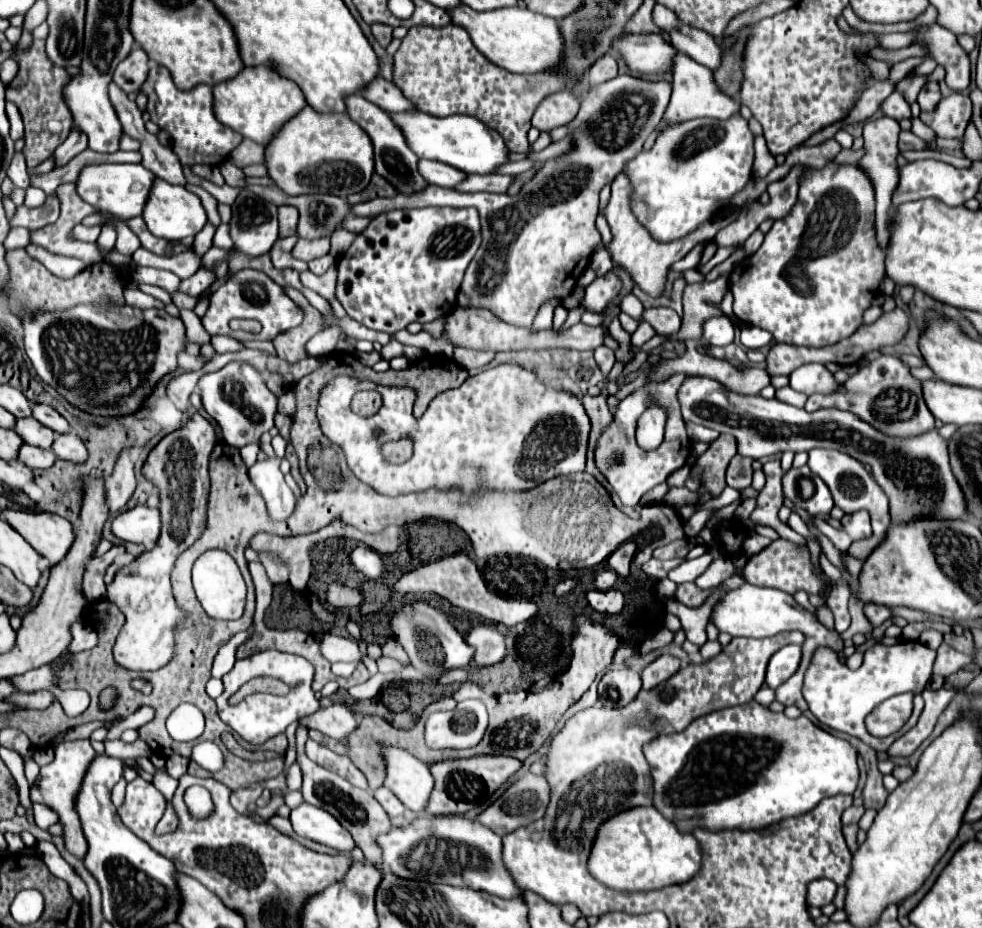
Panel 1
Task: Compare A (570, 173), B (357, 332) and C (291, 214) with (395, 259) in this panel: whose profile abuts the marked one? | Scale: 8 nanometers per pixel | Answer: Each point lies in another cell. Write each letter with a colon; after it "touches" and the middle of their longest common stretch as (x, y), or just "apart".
A: touches (453, 207)
B: touches (367, 326)
C: apart

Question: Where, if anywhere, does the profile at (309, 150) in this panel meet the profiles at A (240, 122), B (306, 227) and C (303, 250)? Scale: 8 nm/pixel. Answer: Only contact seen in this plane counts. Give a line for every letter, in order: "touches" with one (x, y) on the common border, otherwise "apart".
A: touches (282, 126)
B: touches (308, 193)
C: apart

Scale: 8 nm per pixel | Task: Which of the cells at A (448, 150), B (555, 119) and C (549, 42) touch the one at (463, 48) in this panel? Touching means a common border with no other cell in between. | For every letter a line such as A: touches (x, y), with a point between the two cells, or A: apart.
A: touches (473, 117)
B: touches (541, 102)
C: touches (492, 61)

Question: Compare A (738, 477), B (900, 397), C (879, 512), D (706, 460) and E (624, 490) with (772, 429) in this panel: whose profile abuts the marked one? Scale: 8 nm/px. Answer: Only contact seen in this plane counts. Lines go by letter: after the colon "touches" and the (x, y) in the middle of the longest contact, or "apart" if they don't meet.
A: touches (744, 456)
B: touches (867, 422)
C: touches (867, 467)
D: touches (733, 437)
E: touches (678, 398)

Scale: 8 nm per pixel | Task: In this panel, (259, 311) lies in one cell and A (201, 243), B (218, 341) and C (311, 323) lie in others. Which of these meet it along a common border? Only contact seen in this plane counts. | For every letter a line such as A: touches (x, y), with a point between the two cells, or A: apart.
A: apart
B: touches (226, 335)
C: touches (299, 307)

